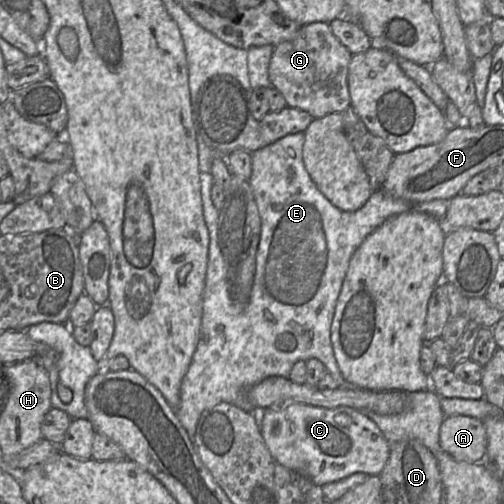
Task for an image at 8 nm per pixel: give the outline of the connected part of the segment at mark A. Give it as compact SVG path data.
M462 415L445 417L439 442L441 448L457 461L479 463L487 456L486 428L477 418Z

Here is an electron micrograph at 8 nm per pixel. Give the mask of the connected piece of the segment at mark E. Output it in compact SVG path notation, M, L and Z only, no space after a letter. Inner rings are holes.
M304 132L288 134L274 143L251 153L249 183L261 220L260 240L256 253L256 266L249 303L244 310L236 310L229 298L229 285L224 258L218 244L218 217L211 198L214 184L210 173L200 172L203 217L209 232L208 261L202 296L200 336L192 362L180 388L180 403L175 413L189 437L194 438L201 414L226 402L242 410L260 415L249 401L249 390L271 376L289 378L294 364L311 358L320 360L338 385L345 389L360 389L347 382L337 364L332 343L331 324L343 281L354 252L375 229L388 218L410 209L427 213L444 225L450 200L436 199L412 204L396 198L384 189L372 192L369 200L354 212L342 211L334 206L318 189L308 174L302 156Z

